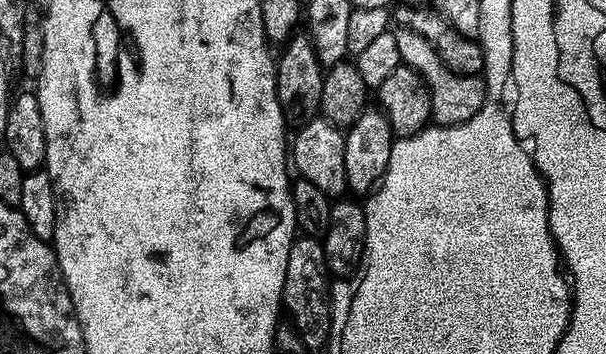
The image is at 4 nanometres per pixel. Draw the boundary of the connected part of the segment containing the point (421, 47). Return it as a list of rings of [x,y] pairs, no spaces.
[[[405,26],[399,27],[399,29],[394,32],[396,47],[400,49],[402,63],[412,70],[416,70],[416,74],[420,74],[420,78],[424,78],[424,82],[428,86],[430,115],[433,123],[445,126],[468,122],[468,118],[475,116],[486,101],[485,79],[481,75],[469,76],[448,70],[448,66],[444,66],[444,58],[440,58],[440,54],[436,54],[436,50],[432,50],[432,42],[428,42],[428,38],[422,38],[420,34],[416,34],[411,28]]]

